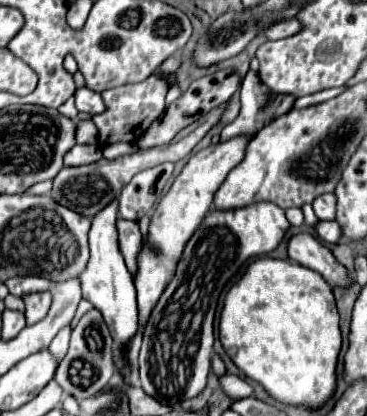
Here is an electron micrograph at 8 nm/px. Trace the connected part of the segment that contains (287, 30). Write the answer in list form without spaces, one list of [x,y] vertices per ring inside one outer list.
[[[288,18],[284,22],[272,22],[272,26],[268,26],[264,30],[264,36],[268,40],[280,40],[280,38],[288,38],[296,32],[300,32],[300,22],[296,18]]]

